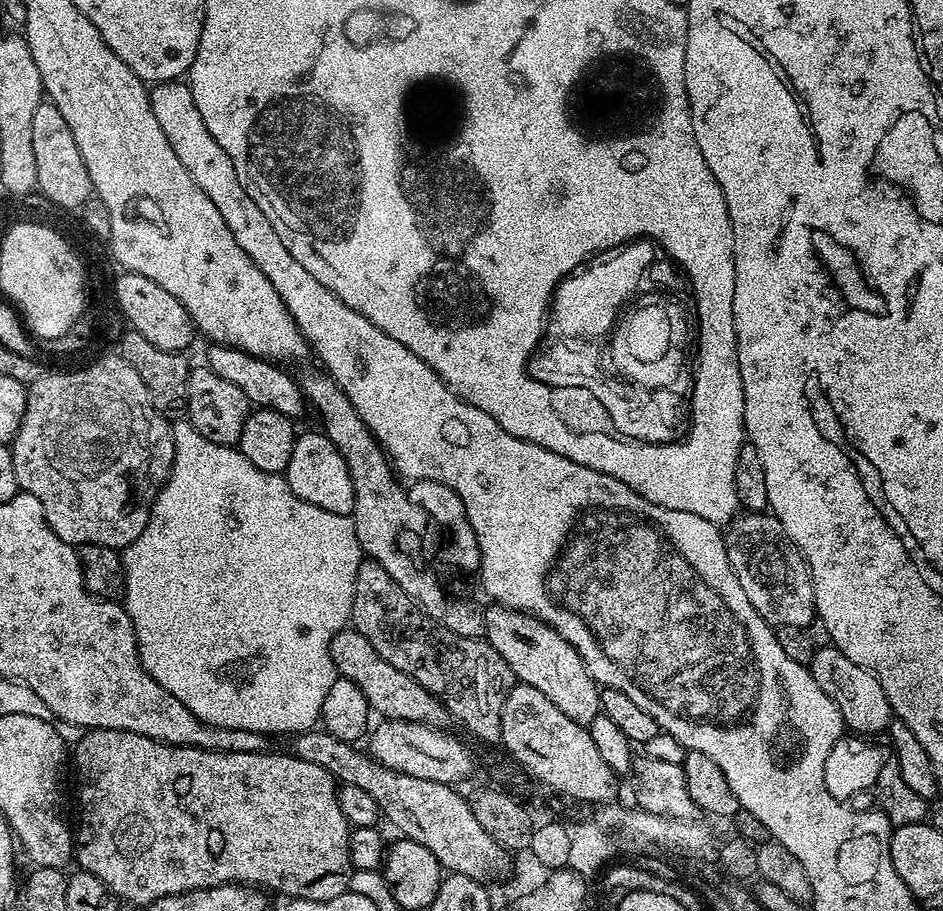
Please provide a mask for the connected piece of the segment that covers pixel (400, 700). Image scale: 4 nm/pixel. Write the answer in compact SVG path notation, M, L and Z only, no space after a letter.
M349 626L332 639L330 654L337 673L343 679L354 682L354 686L366 694L368 707L375 715L377 712L384 720L418 722L441 730L449 727L450 717L443 702L417 680L410 678L410 674L402 674L402 670L390 666L390 662L386 662L386 658L382 658L382 654L378 654L378 650L374 650L374 646L370 646L370 642L366 642L366 638L362 638L355 628Z

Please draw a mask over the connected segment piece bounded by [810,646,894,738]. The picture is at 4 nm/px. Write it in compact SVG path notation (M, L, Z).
M831 646L815 649L810 667L814 682L818 682L823 692L834 701L834 706L838 706L838 714L842 714L845 729L849 733L872 738L875 732L883 728L885 731L891 725L894 717L886 690L882 690L882 682L878 682L870 670L858 666L858 662L850 662L842 650Z

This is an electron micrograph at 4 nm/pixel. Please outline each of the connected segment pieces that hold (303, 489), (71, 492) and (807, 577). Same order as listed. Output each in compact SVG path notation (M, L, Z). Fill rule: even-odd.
M301 431L296 437L286 473L290 490L294 490L298 498L310 502L310 506L330 510L330 514L351 516L354 510L354 482L350 478L350 470L342 454L338 454L334 442L330 442L330 438L323 431L315 431Z
M119 354L104 356L101 360L93 362L89 368L80 368L77 372L45 371L38 382L27 385L26 414L22 414L22 426L18 426L18 434L11 442L12 461L14 462L14 478L18 478L20 491L34 494L38 502L42 502L42 510L46 514L46 522L62 542L73 546L82 544L97 544L110 546L117 550L129 548L146 530L148 519L152 513L152 504L156 500L160 487L168 480L168 475L174 462L174 438L172 437L172 424L152 404L150 394L146 390L146 382L138 378L134 366L130 366Z
M745 511L737 515L727 525L724 545L738 586L742 586L746 598L750 598L750 606L762 614L766 623L776 628L798 626L805 629L817 619L812 571L775 516L767 511Z

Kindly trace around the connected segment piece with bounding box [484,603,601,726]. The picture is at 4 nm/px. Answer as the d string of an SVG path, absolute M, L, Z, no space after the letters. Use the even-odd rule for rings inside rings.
M489 603L484 608L484 636L488 644L502 654L513 677L519 683L534 686L534 690L546 694L546 698L554 702L566 718L574 718L574 722L587 726L595 716L601 715L600 688L596 680L586 670L578 650L574 650L558 630L527 612L515 612L512 608Z

